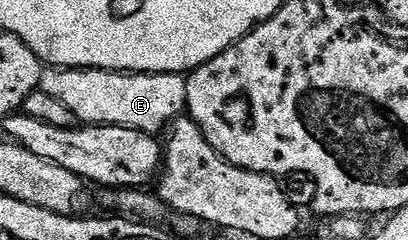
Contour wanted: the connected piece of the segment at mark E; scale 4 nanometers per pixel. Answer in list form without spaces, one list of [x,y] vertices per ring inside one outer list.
[[[75,68],[45,69],[39,90],[54,100],[62,100],[70,112],[74,112],[77,123],[89,126],[121,126],[145,132],[157,132],[169,125],[172,119],[185,113],[187,77],[183,74],[134,74],[115,70],[77,70]]]

